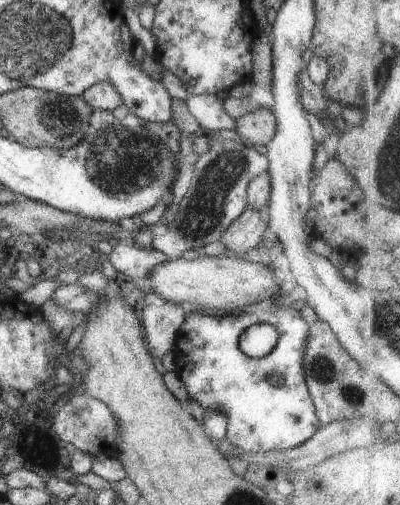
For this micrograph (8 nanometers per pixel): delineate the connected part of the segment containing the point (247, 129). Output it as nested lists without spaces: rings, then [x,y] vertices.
[[[255,110],[235,120],[235,132],[242,139],[244,145],[255,147],[266,146],[277,134],[277,122],[274,112],[269,110]]]

